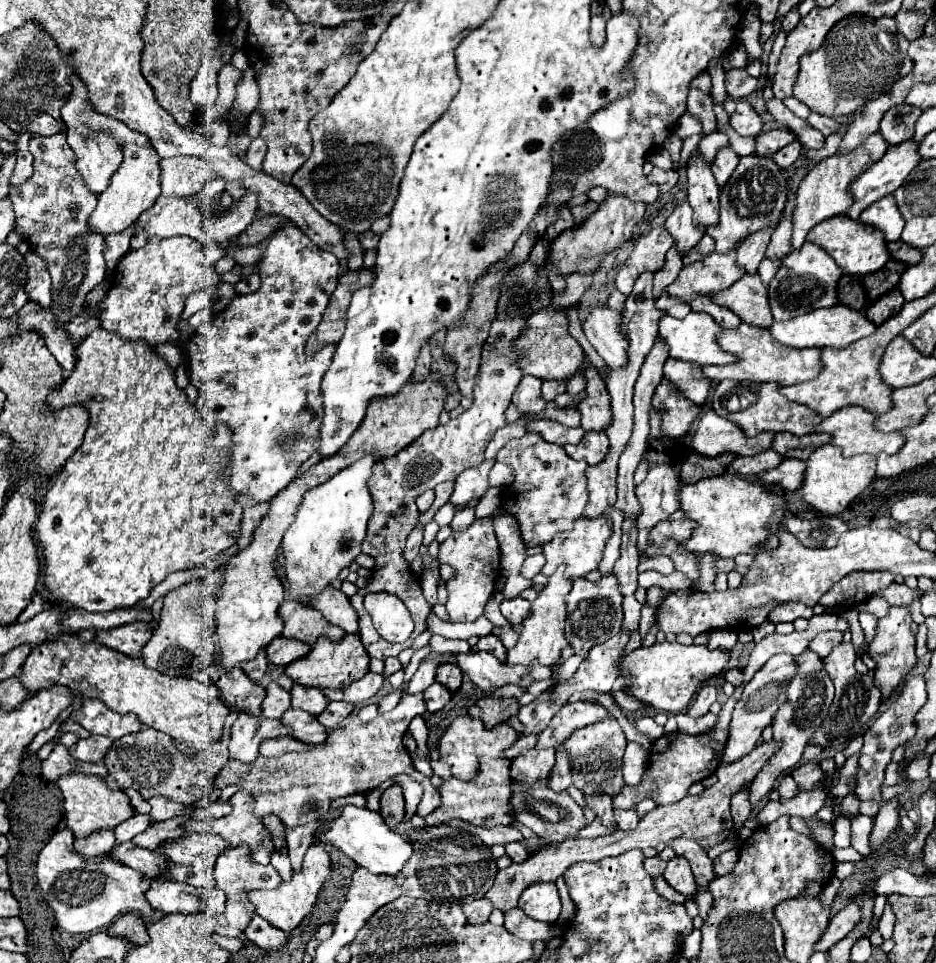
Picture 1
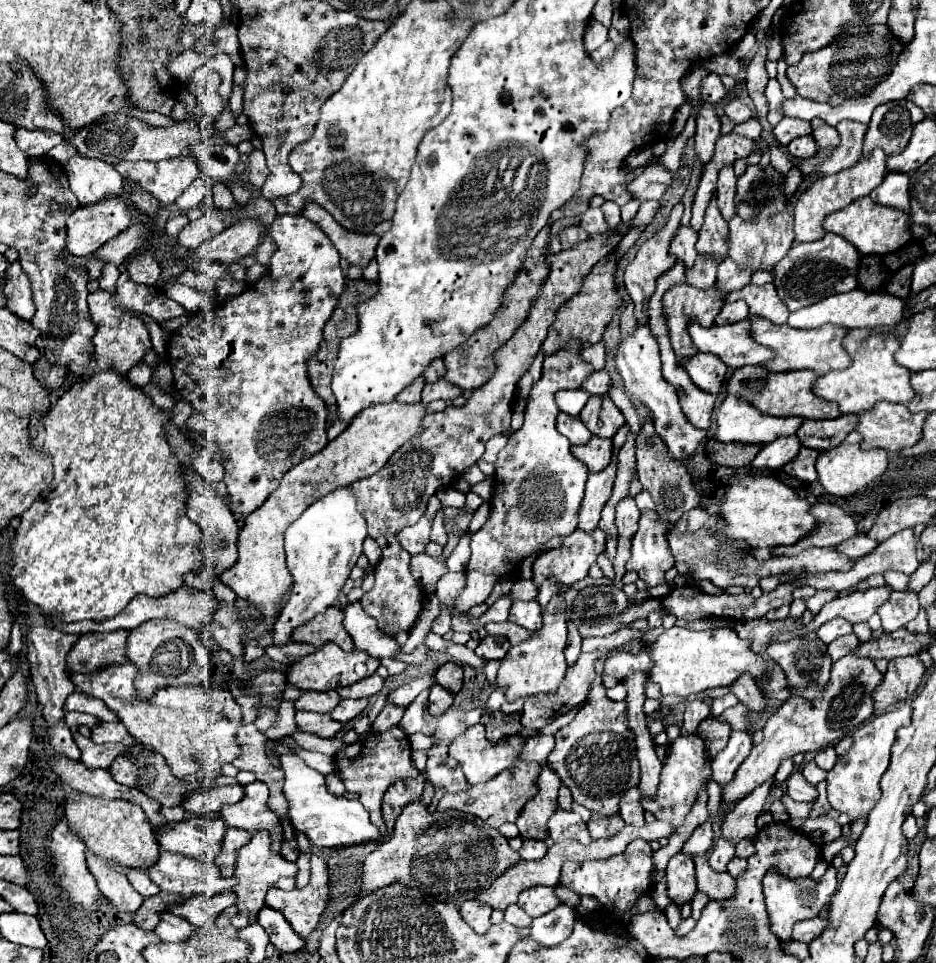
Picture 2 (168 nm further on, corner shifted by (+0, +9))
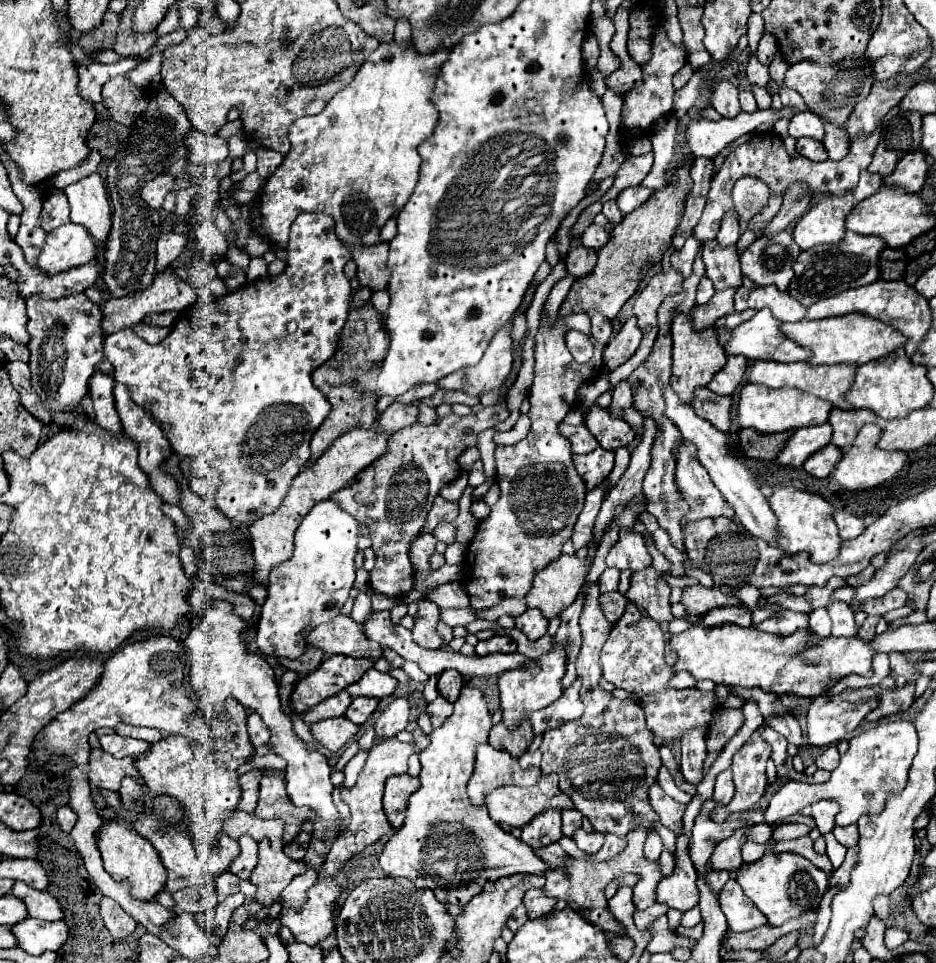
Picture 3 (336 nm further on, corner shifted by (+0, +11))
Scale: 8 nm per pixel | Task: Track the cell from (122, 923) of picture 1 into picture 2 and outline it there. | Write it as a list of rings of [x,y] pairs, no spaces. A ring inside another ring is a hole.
[[[159,892],[157,896],[151,896],[147,898],[141,908],[133,914],[135,918],[135,924],[143,930],[153,930],[159,922],[159,912],[163,912],[169,904],[175,904],[179,902],[181,896],[179,894],[169,894],[169,892]]]

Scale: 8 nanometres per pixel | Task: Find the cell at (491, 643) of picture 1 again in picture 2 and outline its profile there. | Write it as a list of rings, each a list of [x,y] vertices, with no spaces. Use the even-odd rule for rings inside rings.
[[[485,636],[479,640],[479,646],[475,648],[475,654],[485,658],[485,660],[499,660],[501,656],[505,656],[505,652],[509,650],[509,640],[505,636]]]

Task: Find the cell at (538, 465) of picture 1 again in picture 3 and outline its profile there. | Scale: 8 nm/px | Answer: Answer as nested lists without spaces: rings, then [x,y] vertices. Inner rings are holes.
[[[579,312],[579,314],[567,314],[555,322],[549,322],[547,318],[543,318],[537,332],[537,346],[535,346],[535,382],[529,392],[531,430],[527,438],[523,438],[521,442],[513,446],[495,448],[495,468],[497,468],[495,480],[501,486],[501,496],[491,508],[489,516],[479,522],[477,534],[469,544],[469,552],[461,568],[461,582],[475,610],[491,608],[499,604],[503,598],[525,598],[525,594],[529,592],[533,584],[535,574],[561,556],[561,546],[571,538],[573,526],[583,510],[583,500],[587,490],[573,466],[569,440],[559,434],[557,426],[577,406],[579,386],[585,384],[587,380],[593,380],[599,374],[599,368],[603,370],[603,346],[595,342],[595,356],[585,364],[579,364],[573,360],[571,352],[565,346],[565,334],[569,330],[591,334],[591,316],[585,312]]]

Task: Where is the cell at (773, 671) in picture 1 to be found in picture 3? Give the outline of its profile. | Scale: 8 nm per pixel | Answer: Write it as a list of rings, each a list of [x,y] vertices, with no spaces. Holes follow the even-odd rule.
[[[721,772],[717,776],[717,782],[715,782],[713,800],[717,804],[729,804],[733,794],[735,794],[735,788],[733,788],[733,780],[731,780],[731,772]]]

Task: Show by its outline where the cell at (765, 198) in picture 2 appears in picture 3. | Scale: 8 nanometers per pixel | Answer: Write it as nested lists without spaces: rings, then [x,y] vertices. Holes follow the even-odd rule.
[[[783,230],[773,238],[761,236],[741,256],[741,272],[757,286],[775,284],[787,290],[793,280],[793,264],[801,254],[793,236]]]

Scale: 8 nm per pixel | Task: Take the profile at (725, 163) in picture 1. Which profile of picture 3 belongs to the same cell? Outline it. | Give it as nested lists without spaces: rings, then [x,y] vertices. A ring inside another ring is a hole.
[[[733,212],[725,216],[723,224],[721,224],[721,230],[717,234],[717,244],[721,248],[727,248],[727,246],[735,246],[735,242],[739,240],[741,232],[739,232],[739,222],[733,218]]]

